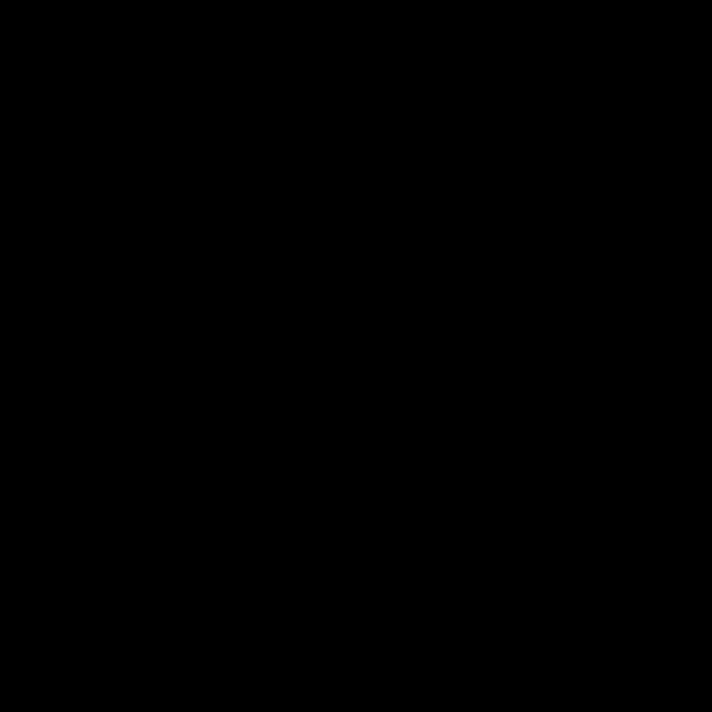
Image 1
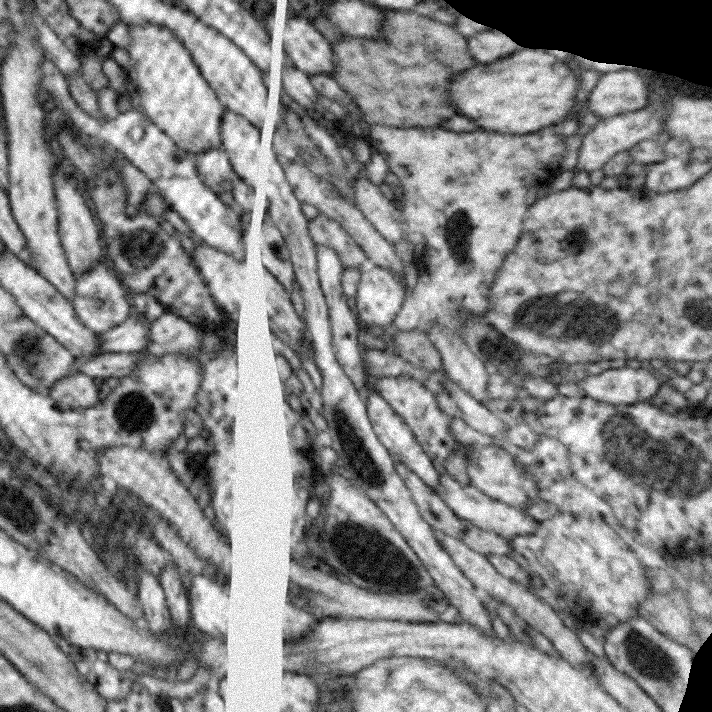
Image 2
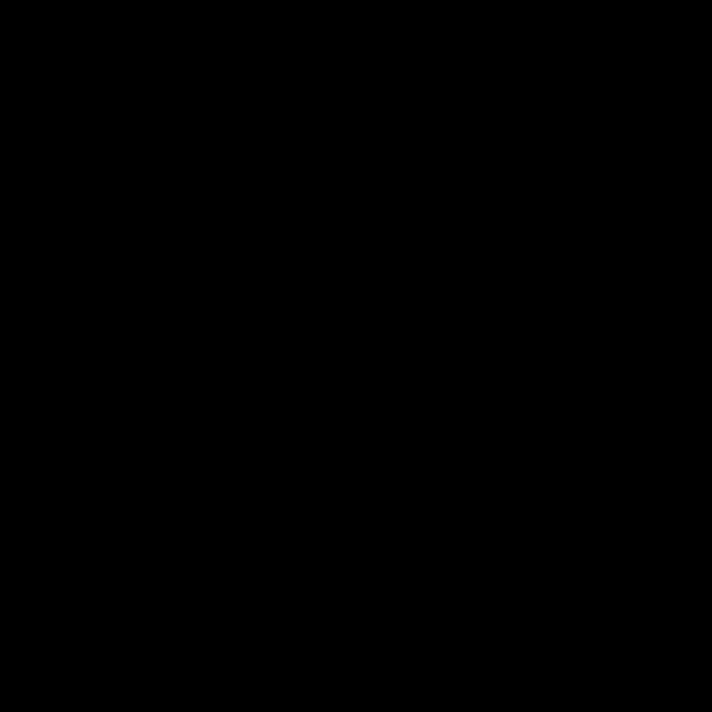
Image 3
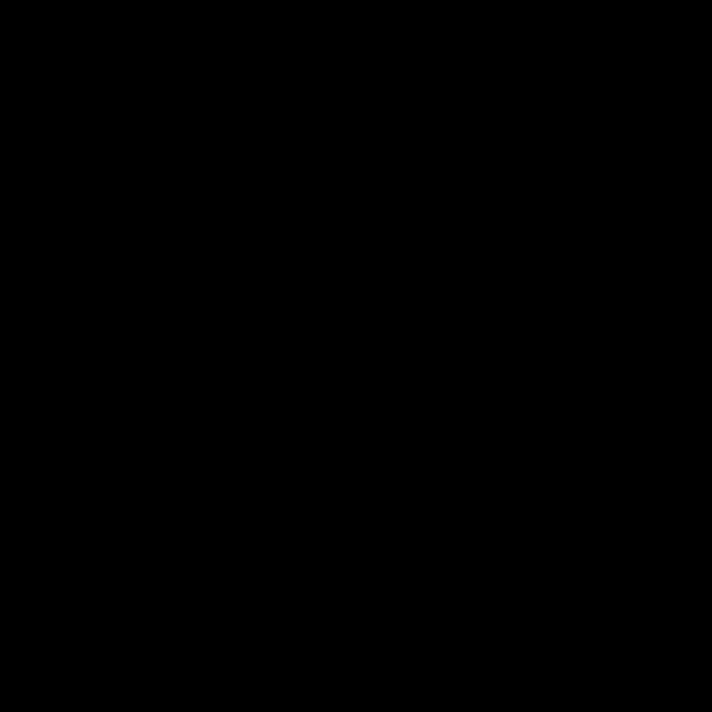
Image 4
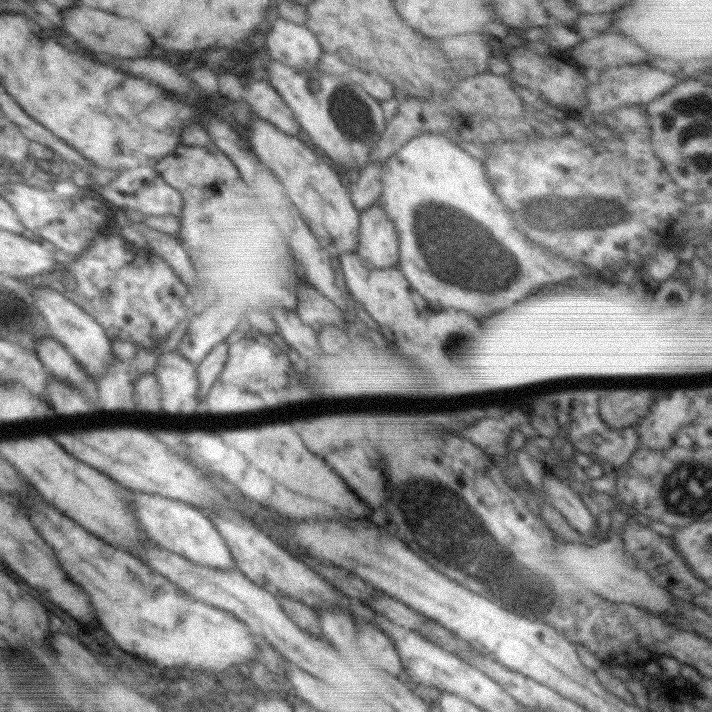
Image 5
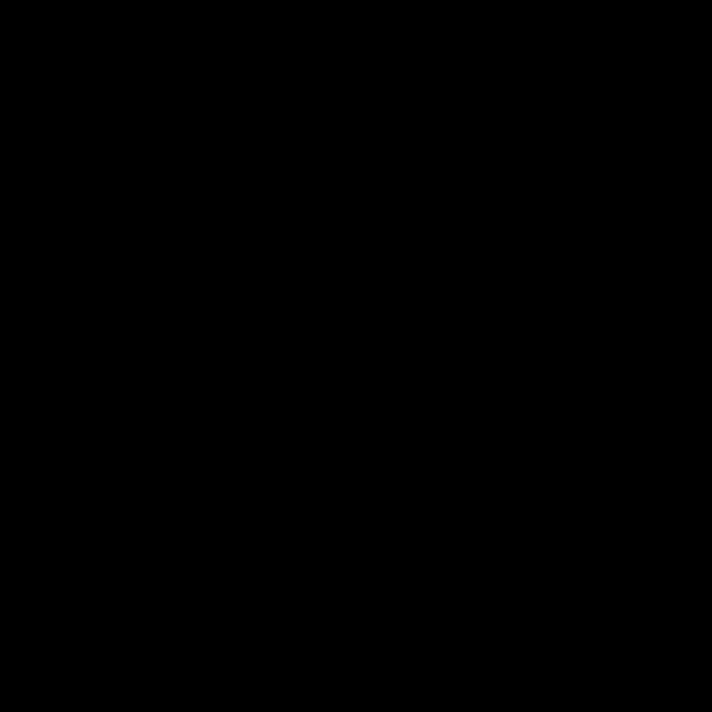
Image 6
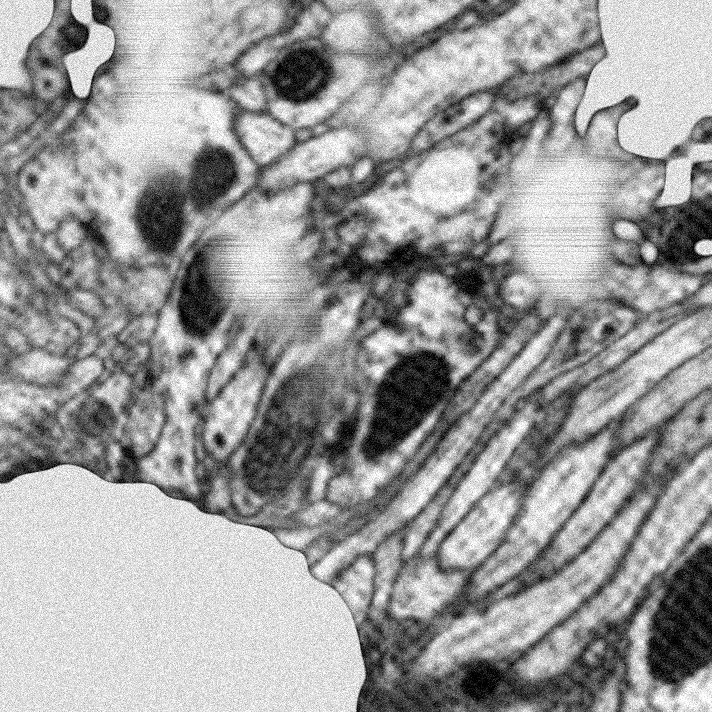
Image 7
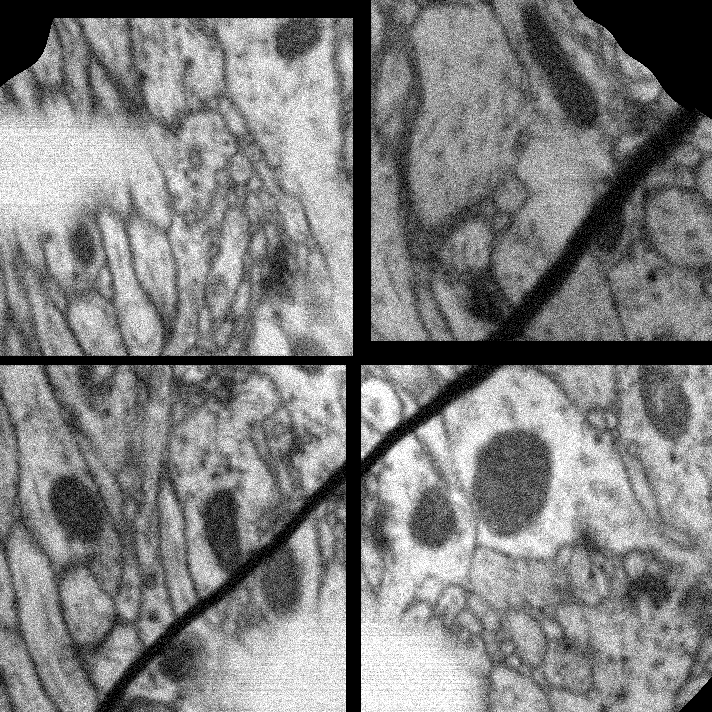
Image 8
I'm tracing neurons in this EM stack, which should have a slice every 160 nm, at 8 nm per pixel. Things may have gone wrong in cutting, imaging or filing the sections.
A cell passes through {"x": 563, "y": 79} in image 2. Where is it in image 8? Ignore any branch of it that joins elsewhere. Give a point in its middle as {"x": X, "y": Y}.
{"x": 684, "y": 229}

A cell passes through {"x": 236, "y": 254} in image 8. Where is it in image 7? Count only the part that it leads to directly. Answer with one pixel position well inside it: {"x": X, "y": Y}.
{"x": 567, "y": 114}

